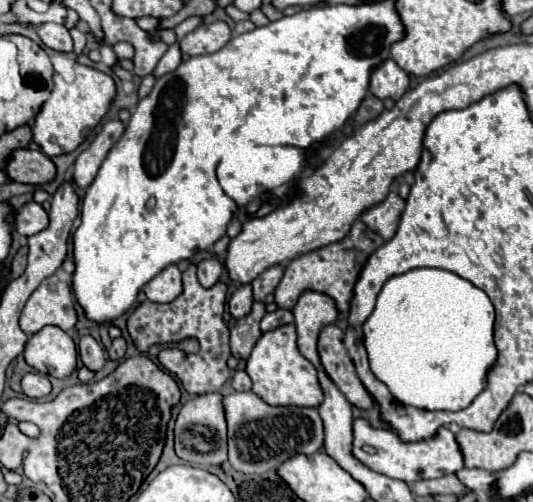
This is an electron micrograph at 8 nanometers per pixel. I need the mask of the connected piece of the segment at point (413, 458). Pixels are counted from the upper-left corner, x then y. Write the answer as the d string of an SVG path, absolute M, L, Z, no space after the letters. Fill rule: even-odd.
M357 418L357 420L353 420L353 450L351 450L351 454L367 468L371 468L379 474L385 474L389 478L403 480L407 484L423 480L423 478L441 478L445 474L455 474L457 470L463 468L461 450L455 442L453 432L447 428L439 428L435 432L435 436L431 436L429 440L403 442L397 436L397 432L393 432L391 428L375 428L365 418ZM365 446L375 448L375 452L367 454L363 450Z

